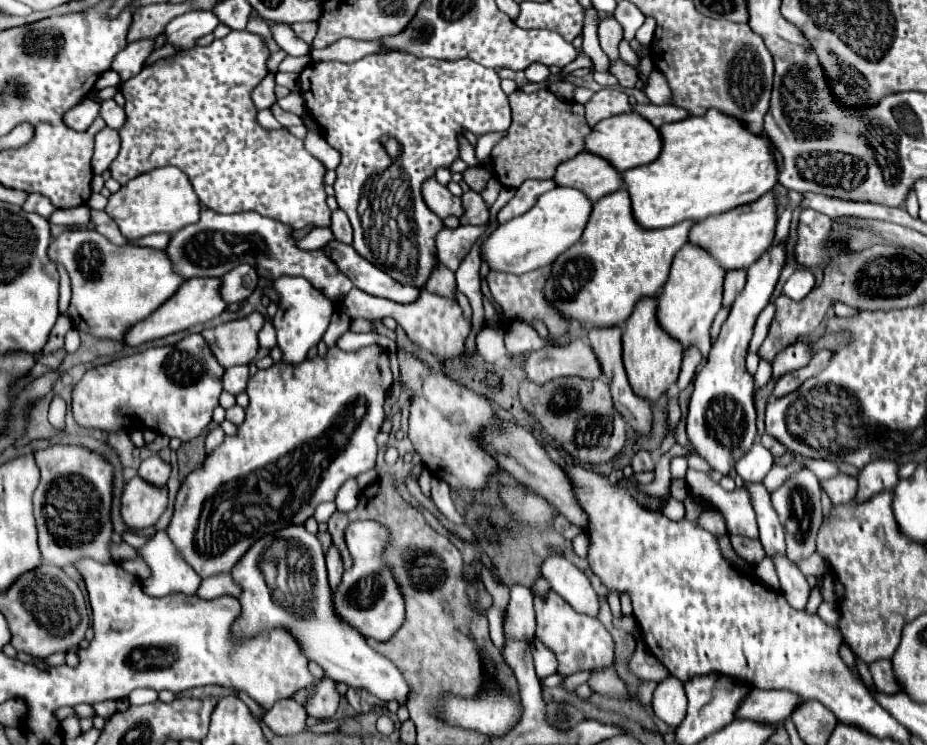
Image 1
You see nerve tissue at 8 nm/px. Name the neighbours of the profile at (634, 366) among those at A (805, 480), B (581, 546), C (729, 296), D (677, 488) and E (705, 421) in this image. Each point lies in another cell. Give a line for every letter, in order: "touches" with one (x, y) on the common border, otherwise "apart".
A: apart
B: apart
C: apart
D: apart
E: apart

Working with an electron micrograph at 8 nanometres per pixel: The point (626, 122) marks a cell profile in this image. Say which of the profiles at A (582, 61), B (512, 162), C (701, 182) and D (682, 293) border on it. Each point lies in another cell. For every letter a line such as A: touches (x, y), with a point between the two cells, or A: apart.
A: apart
B: touches (583, 139)
C: touches (653, 158)
D: apart

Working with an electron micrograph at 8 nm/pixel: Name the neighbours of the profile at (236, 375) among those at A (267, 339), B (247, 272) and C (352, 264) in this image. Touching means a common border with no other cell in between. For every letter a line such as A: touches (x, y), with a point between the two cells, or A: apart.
A: apart
B: apart
C: apart

